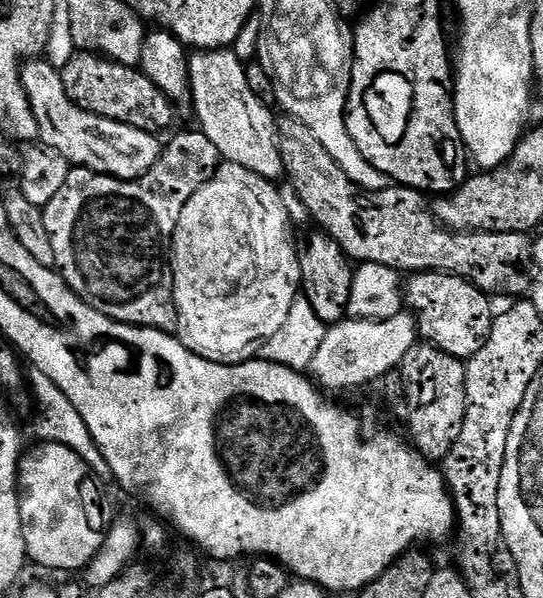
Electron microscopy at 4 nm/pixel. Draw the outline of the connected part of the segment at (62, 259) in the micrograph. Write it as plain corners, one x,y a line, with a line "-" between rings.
192,128
186,134
177,134
170,142
164,143
160,156
156,164
139,178
112,178
109,174
97,174
94,170
84,168
70,169
67,176
67,184
59,188
59,192
47,204
44,209
44,223
47,226
47,233
51,238
51,245
55,250
56,269
59,271
66,284
73,289
77,295
87,304
94,306
99,312
103,312
108,318
113,318
116,322
126,322
128,326
149,326
153,330
162,330
165,334
176,335
181,325
181,317
175,304
173,295
173,263
171,261
171,247
173,245
173,233
179,224
179,216
183,216
183,208
187,208
187,200
195,196
195,192
217,171
223,159
221,153
207,140
207,136
202,134
200,129

